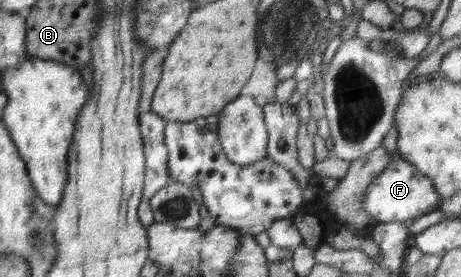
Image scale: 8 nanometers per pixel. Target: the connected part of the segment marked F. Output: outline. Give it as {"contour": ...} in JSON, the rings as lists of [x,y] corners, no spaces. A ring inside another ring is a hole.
{"contour":[[[399,156],[392,157],[386,169],[370,181],[366,195],[362,197],[362,208],[380,224],[416,219],[437,208],[439,204],[440,194],[436,192],[432,178],[423,175],[412,163],[407,163]]]}

